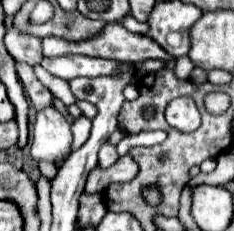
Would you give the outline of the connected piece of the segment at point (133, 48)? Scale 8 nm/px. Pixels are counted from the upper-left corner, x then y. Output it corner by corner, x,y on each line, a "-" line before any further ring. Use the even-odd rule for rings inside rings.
107,24
99,34
95,34
89,40
81,40
81,42
69,42
69,40
61,40
54,36
45,37
42,40
43,56
58,57
67,54
85,54
85,56
97,56
97,58
111,58
111,60
119,60
119,62
135,62
141,64
147,58
161,58
161,60
173,60
169,54
165,54
165,50
161,50
155,42
151,42
149,36
139,36
139,34
131,34
129,30
123,28
123,24

